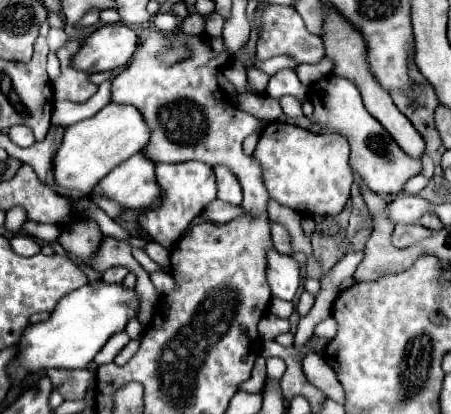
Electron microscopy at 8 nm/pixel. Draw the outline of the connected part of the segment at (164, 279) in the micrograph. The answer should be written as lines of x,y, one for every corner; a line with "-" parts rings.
155,272
155,274
151,274
151,280
153,280
153,284
155,284
155,288
157,288
159,294
175,292
175,280
173,280
169,274
165,274
165,272

